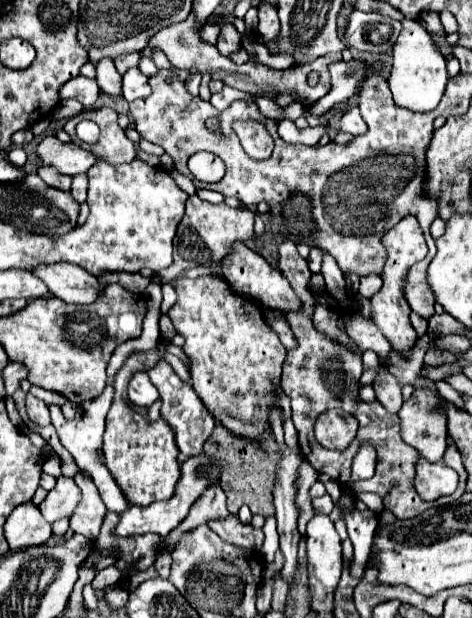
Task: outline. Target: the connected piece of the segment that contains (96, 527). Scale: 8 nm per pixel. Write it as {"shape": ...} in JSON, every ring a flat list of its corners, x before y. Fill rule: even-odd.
{"shape":[[76,472,74,482,82,490,82,500,80,500,76,512,70,518,70,528,76,534,84,534,88,540,92,540,100,532,100,524,102,524,102,518,106,514,106,506,104,506,102,498,100,498,98,488,92,482,90,474]]}

